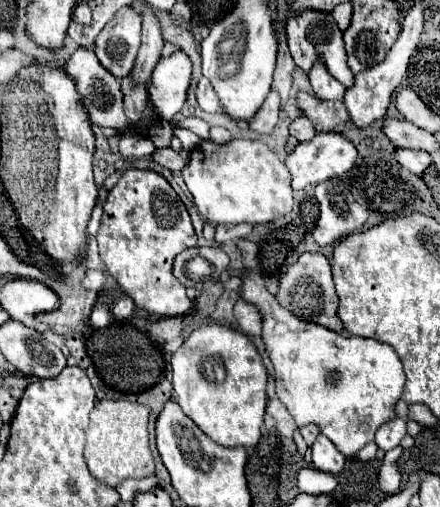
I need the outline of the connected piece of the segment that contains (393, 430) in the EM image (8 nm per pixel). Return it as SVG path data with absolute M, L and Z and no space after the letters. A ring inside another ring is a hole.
M396 418L394 422L388 422L386 426L380 426L380 430L376 434L376 444L378 444L380 450L388 452L394 446L398 446L404 436L406 436L406 420Z

